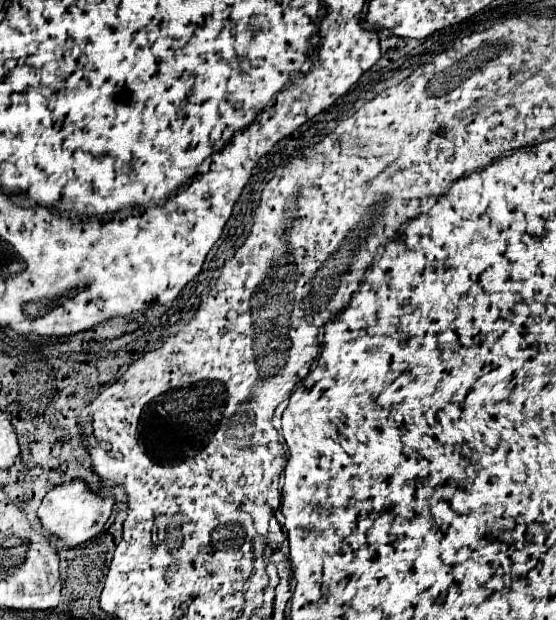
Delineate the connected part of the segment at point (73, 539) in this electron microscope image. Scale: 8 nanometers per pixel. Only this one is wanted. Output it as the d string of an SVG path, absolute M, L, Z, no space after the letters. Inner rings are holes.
M76 477L72 481L56 485L44 497L44 501L38 509L38 517L40 517L46 531L56 533L58 539L62 539L68 547L76 547L82 541L88 541L102 531L104 523L108 521L108 517L112 513L112 507L114 507L112 495L98 495L88 487L88 483L84 479Z

